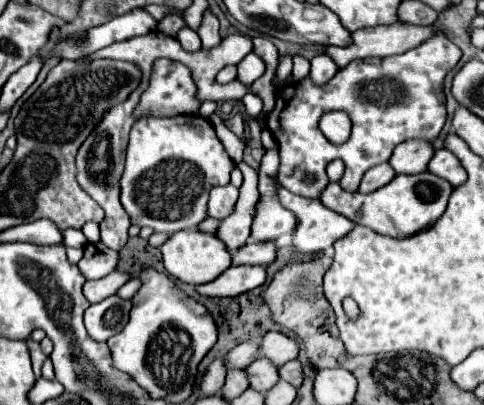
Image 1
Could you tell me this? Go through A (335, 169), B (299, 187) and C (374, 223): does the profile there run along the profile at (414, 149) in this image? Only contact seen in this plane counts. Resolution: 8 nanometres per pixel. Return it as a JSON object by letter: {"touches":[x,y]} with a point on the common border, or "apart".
{"A":"apart","B":{"touches":[405,141]},"C":{"touches":[410,173]}}

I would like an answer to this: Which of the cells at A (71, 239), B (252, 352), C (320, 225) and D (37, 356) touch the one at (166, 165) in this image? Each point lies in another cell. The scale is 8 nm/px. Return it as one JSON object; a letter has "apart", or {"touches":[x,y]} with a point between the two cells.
{"A":"apart","B":"apart","C":"apart","D":"apart"}

